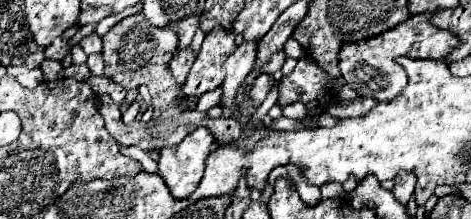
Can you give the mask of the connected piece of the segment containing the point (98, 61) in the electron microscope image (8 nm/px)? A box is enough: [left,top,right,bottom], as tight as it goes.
[86,53,104,77]

